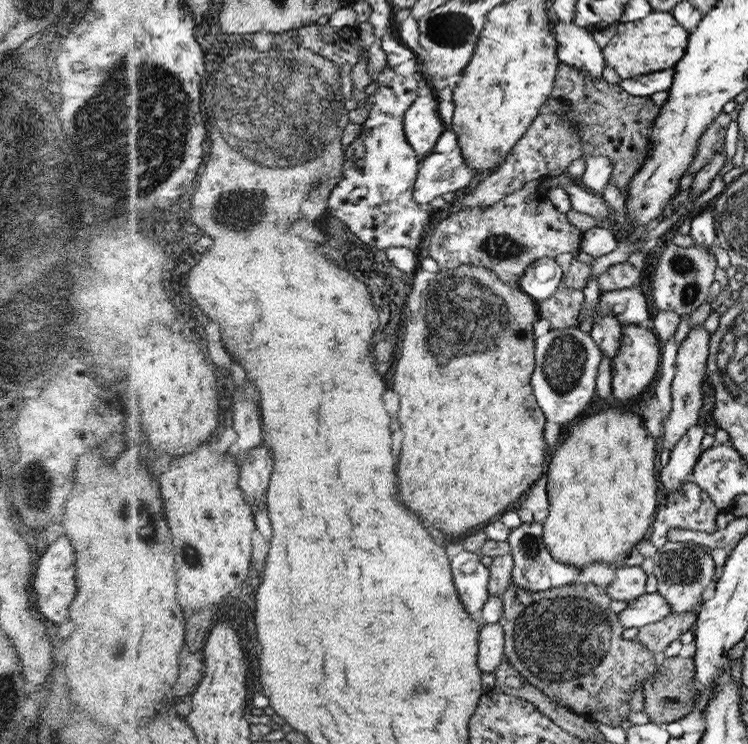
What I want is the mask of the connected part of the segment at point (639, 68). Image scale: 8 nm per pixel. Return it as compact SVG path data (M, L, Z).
M653 10L640 20L620 24L616 35L604 47L603 55L621 80L626 80L675 67L686 54L688 44L688 32L674 15Z

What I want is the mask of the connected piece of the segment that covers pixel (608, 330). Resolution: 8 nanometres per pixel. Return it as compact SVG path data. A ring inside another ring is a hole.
M614 313L598 315L593 324L590 335L596 340L600 351L604 352L604 355L611 360L618 353L618 348L621 347L622 328L623 326L620 325L620 321L618 321L618 317Z

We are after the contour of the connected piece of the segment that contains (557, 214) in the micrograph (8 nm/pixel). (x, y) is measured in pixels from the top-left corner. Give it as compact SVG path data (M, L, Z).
M540 179L532 180L488 208L468 208L450 214L435 226L428 244L428 256L436 260L441 270L452 270L462 264L484 265L500 279L510 280L513 276L521 276L535 260L544 257L555 259L558 254L576 252L580 248L582 230L566 219L566 213L556 208L547 190L540 186Z

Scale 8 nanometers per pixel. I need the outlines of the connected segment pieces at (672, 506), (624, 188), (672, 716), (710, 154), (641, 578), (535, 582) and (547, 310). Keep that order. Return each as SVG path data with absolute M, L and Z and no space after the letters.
M689 481L678 493L670 493L666 490L659 493L660 505L659 512L652 528L652 535L649 540L657 549L668 543L668 531L670 529L701 530L708 534L718 529L717 517L722 510L718 509L712 499L696 484Z
M560 64L559 76L556 76L556 90L552 92L551 100L548 100L548 112L562 116L562 120L570 122L580 130L580 140L583 145L583 158L590 156L606 156L613 164L610 184L614 184L622 194L622 198L628 198L628 184L632 181L632 176L643 168L644 160L647 160L648 150L651 144L651 131L655 126L655 121L662 112L662 108L655 104L650 97L631 96L619 84L609 84L604 78L588 80L578 68L569 64Z
M661 657L655 672L643 681L644 710L649 720L661 725L676 722L692 712L698 692L694 688L694 659L677 657Z
M722 111L719 117L715 119L715 122L712 122L711 126L708 127L708 130L704 131L702 138L699 140L699 151L696 152L686 174L697 173L706 167L718 152L724 150L724 137L731 121L730 114Z
M616 566L614 579L605 591L612 600L624 600L627 603L645 593L646 572L640 566Z
M531 522L522 523L518 528L510 529L508 542L511 546L511 553L517 558L517 562L512 568L514 583L528 592L540 592L582 582L580 576L582 569L564 565L552 558L546 543L544 543L542 528L543 523Z
M561 284L550 298L540 300L540 317L550 320L551 328L556 330L578 330L578 316L584 303L582 290Z

